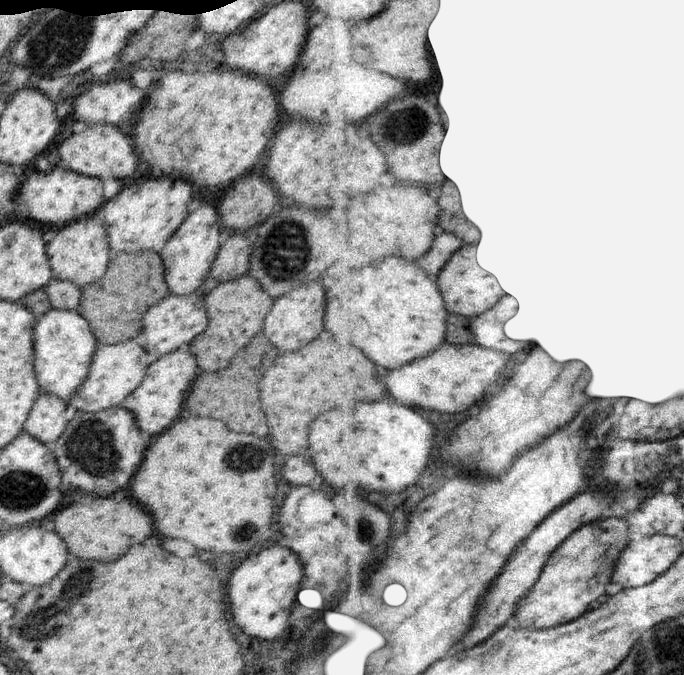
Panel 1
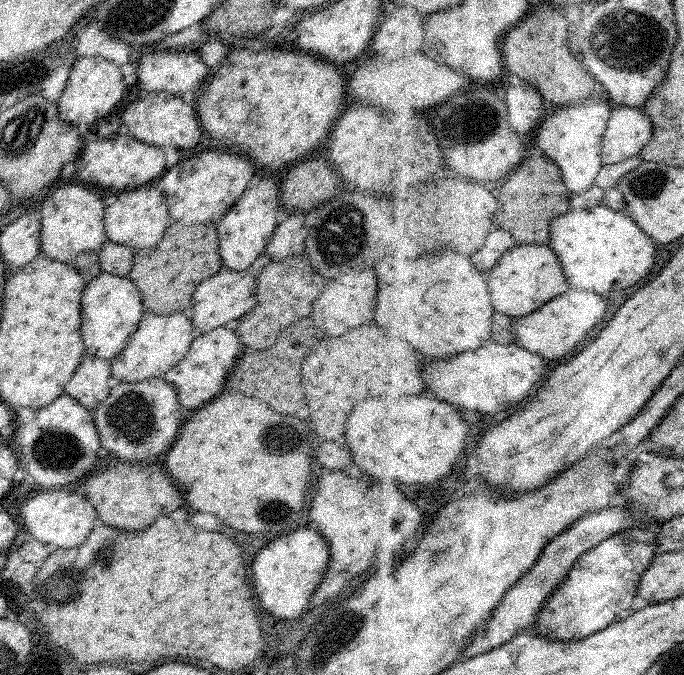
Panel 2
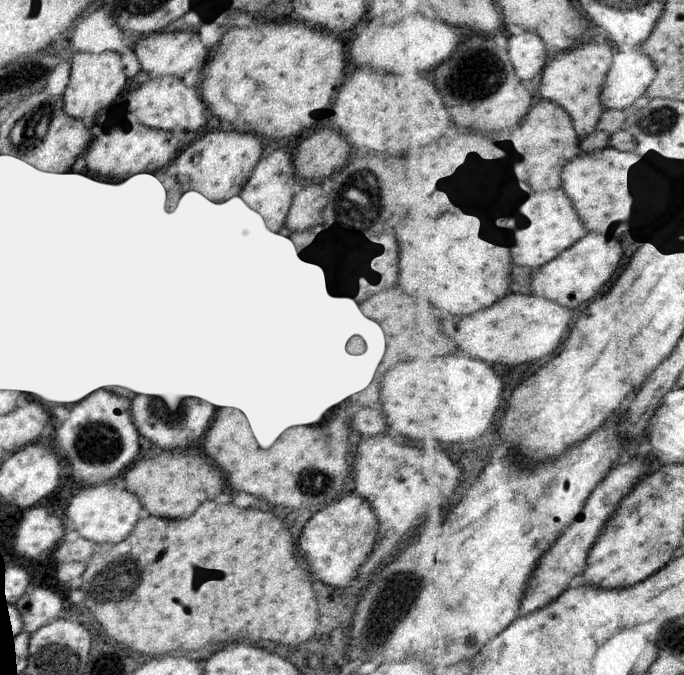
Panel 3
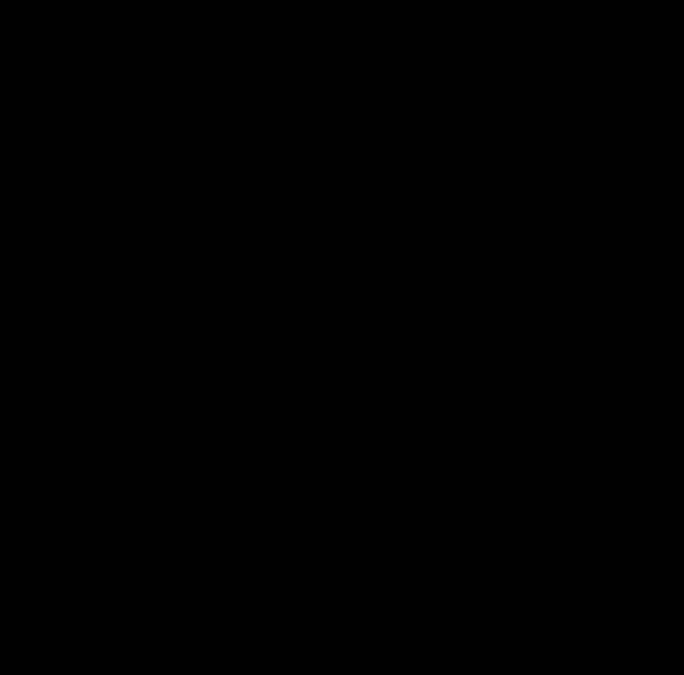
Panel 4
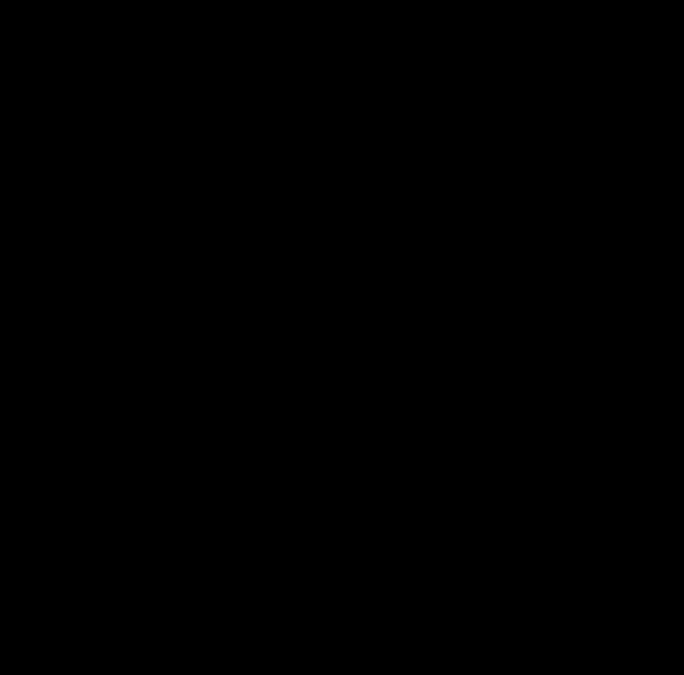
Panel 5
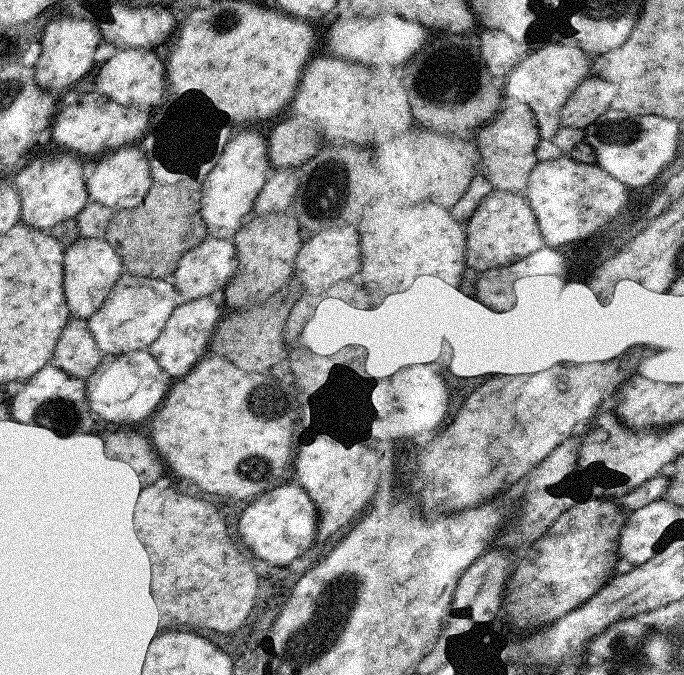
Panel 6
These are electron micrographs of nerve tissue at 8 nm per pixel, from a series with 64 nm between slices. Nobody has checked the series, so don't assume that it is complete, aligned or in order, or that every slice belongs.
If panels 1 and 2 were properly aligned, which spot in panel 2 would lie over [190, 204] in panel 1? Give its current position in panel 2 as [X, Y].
[251, 184]

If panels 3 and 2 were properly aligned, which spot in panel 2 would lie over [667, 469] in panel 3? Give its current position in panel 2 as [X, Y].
[620, 531]

